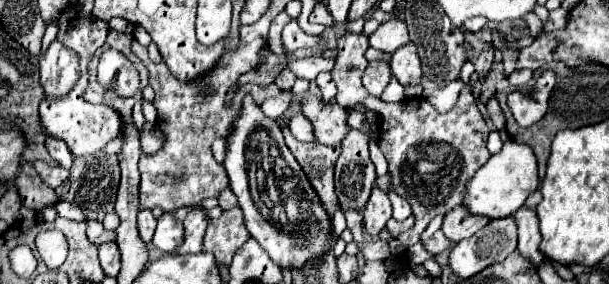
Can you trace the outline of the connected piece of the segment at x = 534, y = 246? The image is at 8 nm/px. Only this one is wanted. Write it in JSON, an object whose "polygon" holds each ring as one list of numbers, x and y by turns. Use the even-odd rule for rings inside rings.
{"polygon":[[523,206,519,208,519,212,513,214,513,220,517,224,517,232,519,232,519,246,517,250,527,256,533,264,539,264,545,260,545,256,539,252,539,242,541,242,541,232,539,232,539,224,537,224,537,212]]}

